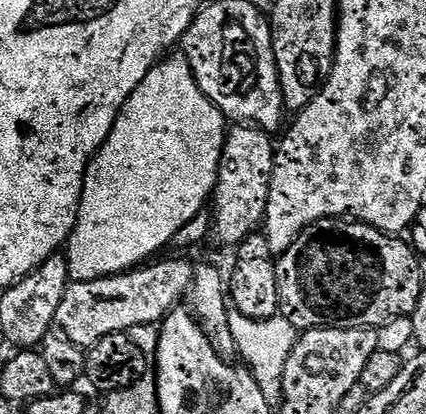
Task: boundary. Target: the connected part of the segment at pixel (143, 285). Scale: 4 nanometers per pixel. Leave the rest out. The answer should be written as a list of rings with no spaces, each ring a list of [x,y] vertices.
[[[161,259],[106,279],[71,282],[60,301],[60,309],[52,316],[53,322],[58,322],[57,330],[68,342],[89,349],[100,337],[108,337],[117,331],[130,333],[136,326],[161,324],[181,304],[178,302],[187,298],[194,286],[195,269],[195,264],[186,259]]]

